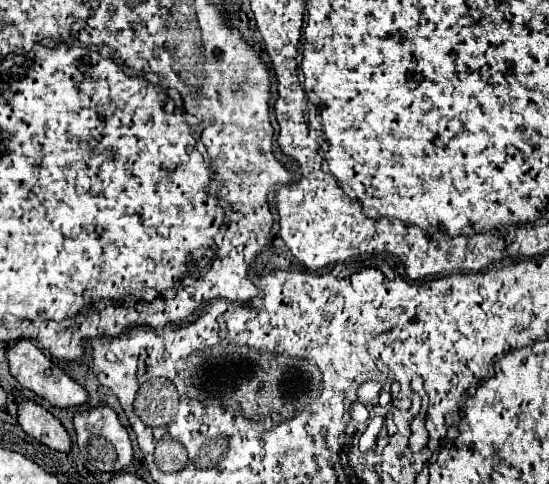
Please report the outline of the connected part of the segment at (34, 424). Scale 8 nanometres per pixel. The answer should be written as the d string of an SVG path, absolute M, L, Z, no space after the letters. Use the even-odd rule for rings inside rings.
M22 402L18 408L18 422L22 430L58 452L70 452L72 442L58 418L54 418L46 408L36 402Z

